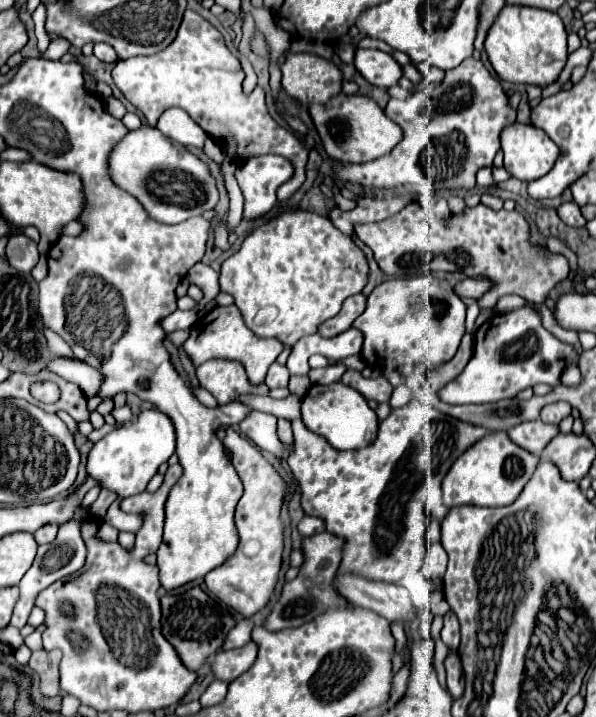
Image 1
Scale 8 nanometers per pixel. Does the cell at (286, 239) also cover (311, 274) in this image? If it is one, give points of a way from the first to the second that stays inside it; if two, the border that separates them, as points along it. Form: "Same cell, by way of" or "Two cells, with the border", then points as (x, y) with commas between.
Same cell, by way of (308, 250)

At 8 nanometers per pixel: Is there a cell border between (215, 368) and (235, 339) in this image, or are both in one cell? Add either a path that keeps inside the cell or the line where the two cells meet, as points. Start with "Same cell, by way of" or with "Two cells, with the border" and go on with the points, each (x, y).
Two cells, with the border (197, 368), (210, 359), (236, 360), (244, 364), (248, 377), (253, 384), (264, 382)

